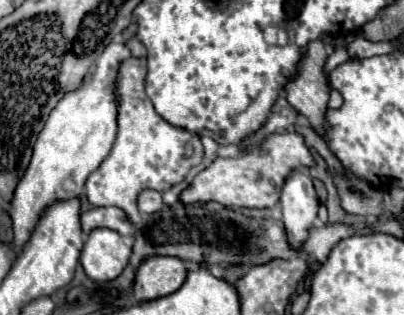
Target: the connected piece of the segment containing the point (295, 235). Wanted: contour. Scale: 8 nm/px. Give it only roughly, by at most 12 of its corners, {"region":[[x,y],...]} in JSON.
{"region":[[305,171],[281,191],[291,249],[301,249],[317,221],[317,195]]}

